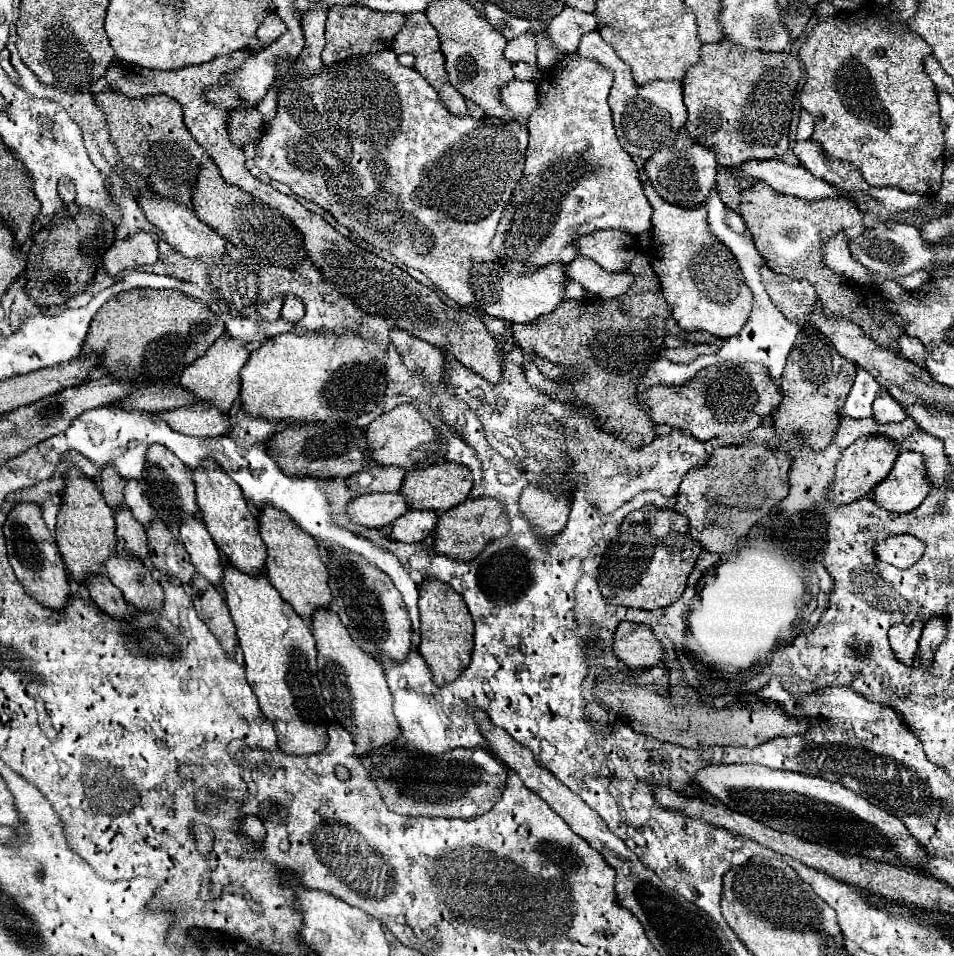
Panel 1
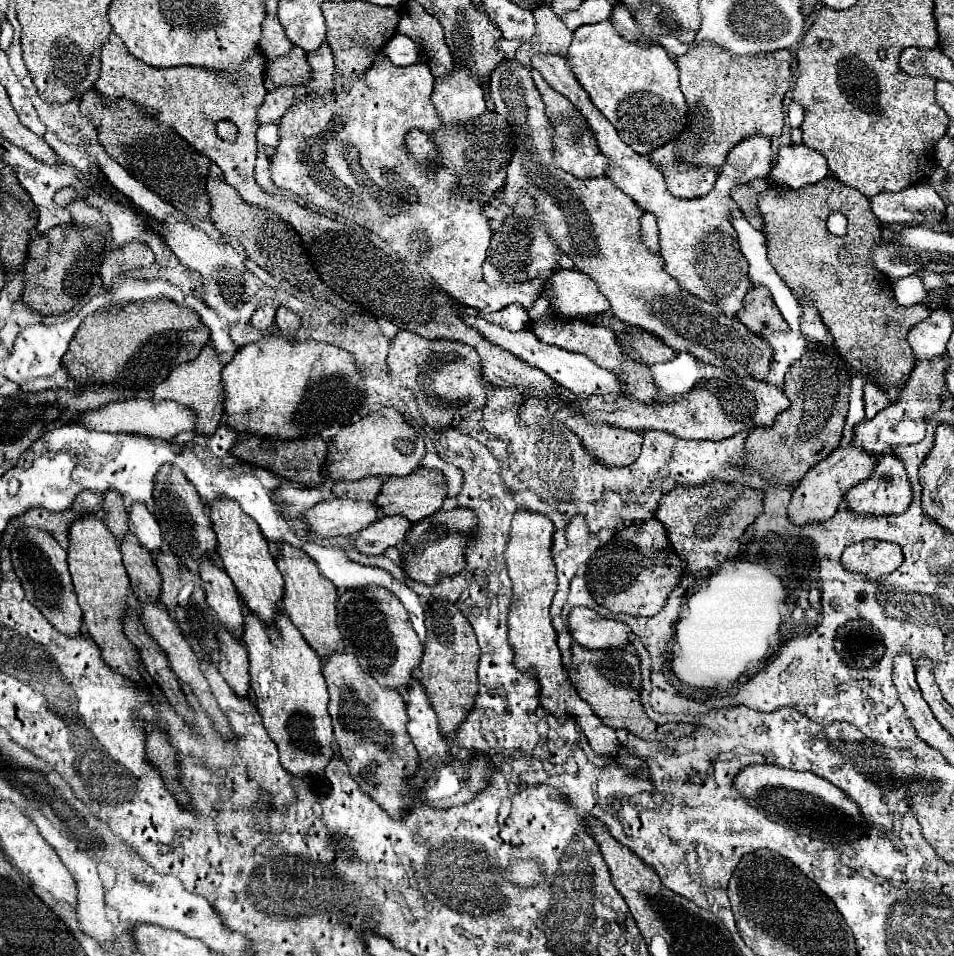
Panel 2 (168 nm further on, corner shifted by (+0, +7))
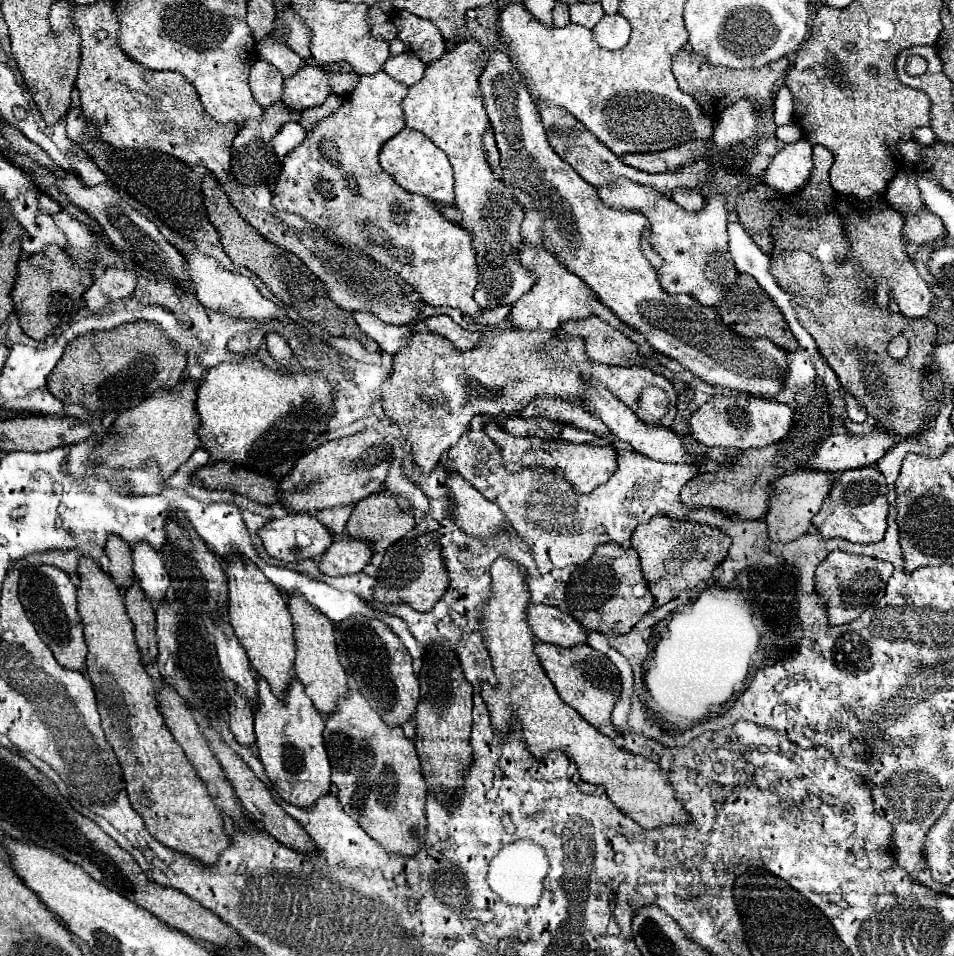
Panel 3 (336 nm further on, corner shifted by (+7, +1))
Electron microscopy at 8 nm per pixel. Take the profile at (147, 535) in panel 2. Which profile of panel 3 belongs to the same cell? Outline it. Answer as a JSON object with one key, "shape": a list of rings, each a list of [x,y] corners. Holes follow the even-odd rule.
{"shape":[[[140,542],[132,546],[132,560],[134,560],[134,574],[138,576],[146,596],[156,602],[162,600],[168,592],[170,576],[158,552],[148,542]]]}

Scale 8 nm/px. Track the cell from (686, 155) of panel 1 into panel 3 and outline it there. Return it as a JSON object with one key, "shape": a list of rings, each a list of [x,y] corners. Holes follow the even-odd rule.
{"shape":[[[676,188],[672,192],[672,200],[676,204],[680,204],[688,212],[696,212],[696,210],[700,210],[704,206],[704,198],[702,198],[702,194],[698,190],[682,190],[682,188]]]}

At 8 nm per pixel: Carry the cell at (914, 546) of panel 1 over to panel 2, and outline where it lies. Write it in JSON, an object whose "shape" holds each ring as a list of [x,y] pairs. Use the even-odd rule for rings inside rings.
{"shape":[[[863,540],[843,550],[841,562],[845,570],[863,574],[869,582],[877,582],[901,566],[903,554],[897,544],[879,542],[879,540]]]}

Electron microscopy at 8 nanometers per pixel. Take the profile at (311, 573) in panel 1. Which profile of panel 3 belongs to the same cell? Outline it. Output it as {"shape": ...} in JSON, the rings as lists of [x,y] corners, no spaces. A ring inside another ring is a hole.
{"shape":[[[300,594],[288,596],[288,610],[292,614],[294,640],[296,640],[296,660],[294,660],[296,678],[304,680],[306,694],[312,698],[316,710],[320,710],[324,716],[328,716],[330,712],[334,712],[336,700],[340,696],[344,696],[344,692],[348,690],[346,674],[344,674],[344,668],[338,662],[338,654],[336,654],[334,626],[318,608],[308,604]]]}

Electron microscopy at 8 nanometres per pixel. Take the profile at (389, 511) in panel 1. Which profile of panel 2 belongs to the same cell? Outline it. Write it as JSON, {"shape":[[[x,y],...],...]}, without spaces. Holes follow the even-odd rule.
{"shape":[[[331,498],[315,504],[303,514],[311,534],[319,538],[355,536],[379,518],[373,502],[357,502],[349,498]]]}

